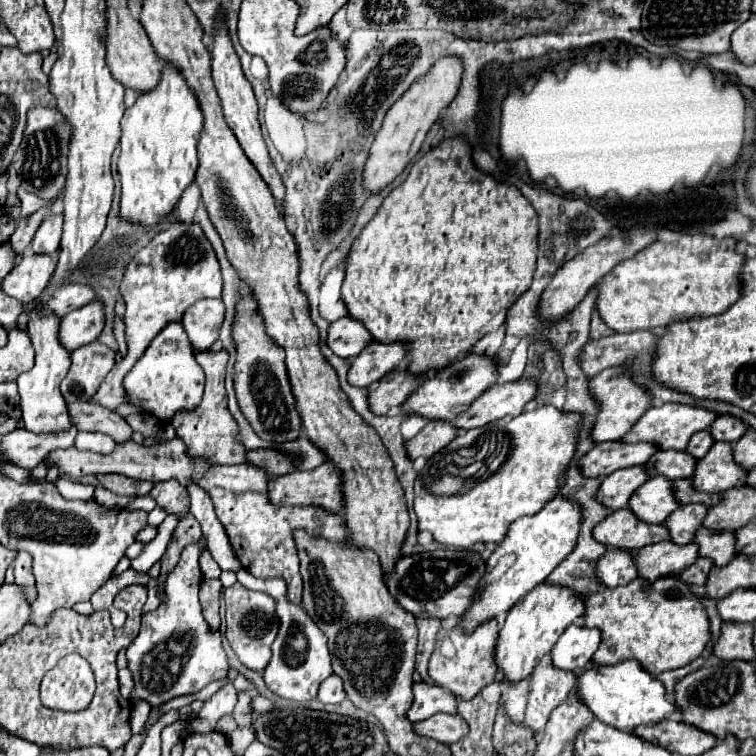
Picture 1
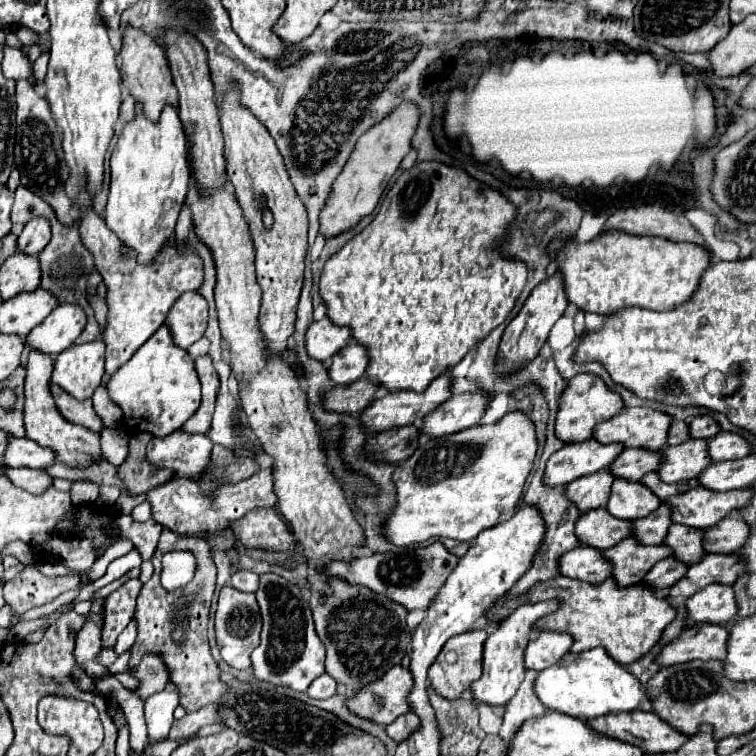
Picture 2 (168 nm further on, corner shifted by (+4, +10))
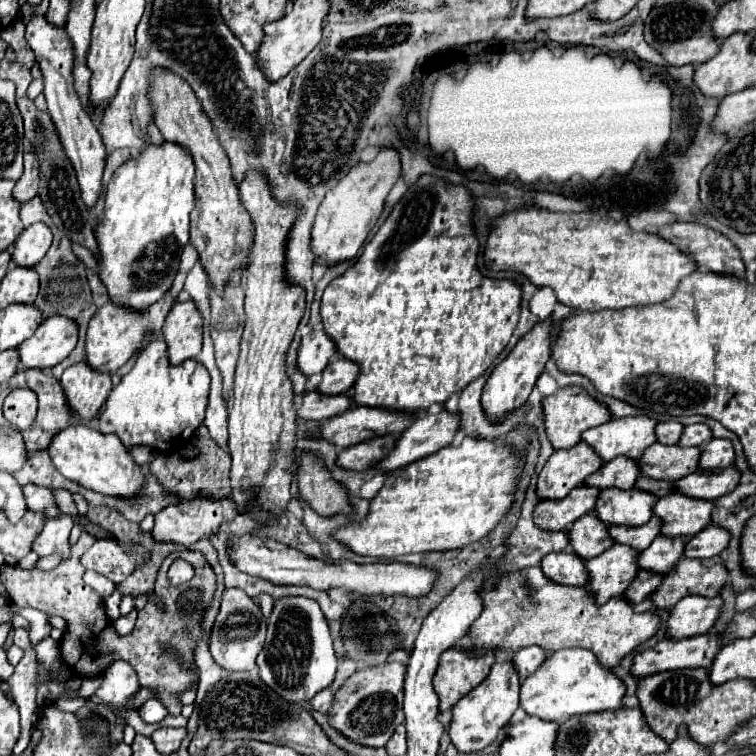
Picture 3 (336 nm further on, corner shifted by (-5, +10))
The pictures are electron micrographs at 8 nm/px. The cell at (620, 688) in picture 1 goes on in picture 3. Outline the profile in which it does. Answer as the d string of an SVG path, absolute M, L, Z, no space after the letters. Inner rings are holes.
M584 648L556 650L546 658L546 662L522 682L520 704L532 716L542 720L566 722L570 716L618 710L626 696L626 684L612 674L608 668L598 664L598 658Z

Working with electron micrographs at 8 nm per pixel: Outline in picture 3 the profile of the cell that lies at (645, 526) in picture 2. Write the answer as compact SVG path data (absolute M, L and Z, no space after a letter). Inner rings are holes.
M652 516L650 522L642 524L642 526L614 526L614 528L610 528L610 536L614 538L614 542L628 544L638 552L646 550L658 534L660 534L658 516Z

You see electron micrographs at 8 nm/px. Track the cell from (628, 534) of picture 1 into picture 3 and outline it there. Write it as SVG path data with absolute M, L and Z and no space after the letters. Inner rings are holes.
M594 514L582 516L578 522L572 524L572 530L570 530L570 544L572 544L574 552L578 556L582 556L584 560L590 560L590 558L602 554L606 548L610 548L614 544L614 540L610 540L610 536L606 536L606 528L608 528L608 524L602 524L602 520L598 520L598 516L594 516Z

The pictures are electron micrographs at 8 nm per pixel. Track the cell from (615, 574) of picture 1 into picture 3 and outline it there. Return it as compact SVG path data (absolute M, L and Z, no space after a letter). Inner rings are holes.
M552 552L542 560L542 572L566 586L588 586L590 574L586 572L586 562L576 556L576 552Z

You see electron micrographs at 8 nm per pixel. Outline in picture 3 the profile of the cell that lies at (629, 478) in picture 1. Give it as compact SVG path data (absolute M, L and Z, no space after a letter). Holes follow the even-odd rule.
M578 486L562 500L542 500L534 510L534 522L540 528L558 528L574 524L580 516L594 512L594 500L600 488Z

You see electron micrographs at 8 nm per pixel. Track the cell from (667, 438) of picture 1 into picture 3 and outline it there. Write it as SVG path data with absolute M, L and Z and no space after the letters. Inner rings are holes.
M644 414L612 418L606 424L586 430L582 434L582 440L590 444L604 462L616 456L638 458L646 448L650 448L650 444L656 442L656 426L658 422Z

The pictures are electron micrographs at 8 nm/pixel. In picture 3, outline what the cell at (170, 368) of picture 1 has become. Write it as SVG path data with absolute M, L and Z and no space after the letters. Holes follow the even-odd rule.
M154 338L136 358L134 368L112 388L104 412L98 418L98 430L116 434L126 448L146 444L158 452L174 452L174 444L188 442L204 422L210 392L210 374L196 362L186 360L178 366L166 360L166 342Z

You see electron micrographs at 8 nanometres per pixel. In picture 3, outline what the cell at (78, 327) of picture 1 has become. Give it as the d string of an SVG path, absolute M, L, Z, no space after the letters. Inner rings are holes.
M66 316L46 318L36 334L24 340L20 348L20 362L28 368L52 368L60 364L78 342L78 326Z

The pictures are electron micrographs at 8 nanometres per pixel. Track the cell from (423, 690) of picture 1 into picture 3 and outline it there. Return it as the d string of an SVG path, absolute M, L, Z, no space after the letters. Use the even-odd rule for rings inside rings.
M388 662L380 666L366 666L356 670L336 692L330 708L330 724L350 736L352 740L368 746L384 746L394 734L396 726L404 722L402 696L404 696L406 666L402 662Z

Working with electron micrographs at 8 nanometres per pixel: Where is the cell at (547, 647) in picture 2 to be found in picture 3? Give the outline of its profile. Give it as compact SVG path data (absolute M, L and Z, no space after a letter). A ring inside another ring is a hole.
M528 646L528 648L518 650L514 654L512 662L514 662L520 678L524 680L526 676L534 674L534 670L538 668L538 664L542 664L542 660L546 660L546 656L548 656L548 652L544 648L540 648L540 646Z

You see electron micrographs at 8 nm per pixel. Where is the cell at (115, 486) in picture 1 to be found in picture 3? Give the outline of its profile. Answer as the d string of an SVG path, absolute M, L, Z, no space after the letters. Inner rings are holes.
M200 426L198 432L198 442L202 442L202 452L192 458L192 460L182 460L178 453L158 454L154 458L154 462L150 462L150 472L154 476L158 476L158 480L162 480L162 484L166 484L166 488L170 488L170 492L178 492L178 496L182 496L182 500L190 500L194 496L214 496L214 498L222 498L222 496L230 496L232 488L230 488L230 452L222 450L208 434L206 426Z

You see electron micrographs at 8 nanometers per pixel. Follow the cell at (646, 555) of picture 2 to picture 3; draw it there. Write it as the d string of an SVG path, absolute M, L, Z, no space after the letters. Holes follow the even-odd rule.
M614 544L600 556L586 560L586 568L590 572L590 590L594 592L598 604L604 604L614 596L622 596L624 590L634 582L634 576L640 572L638 554L640 552L634 552L634 548L626 548L624 544Z

